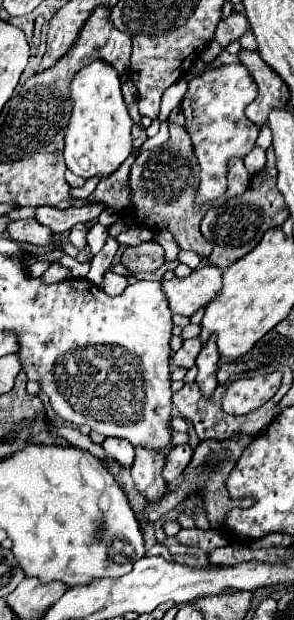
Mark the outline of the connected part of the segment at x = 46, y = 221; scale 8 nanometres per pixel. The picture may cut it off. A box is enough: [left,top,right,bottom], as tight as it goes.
[36,203,104,235]

